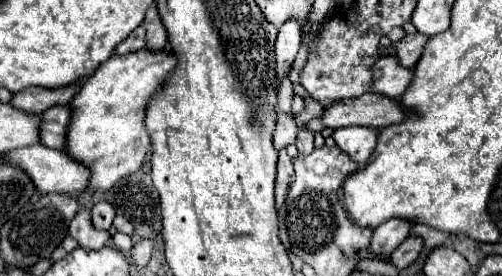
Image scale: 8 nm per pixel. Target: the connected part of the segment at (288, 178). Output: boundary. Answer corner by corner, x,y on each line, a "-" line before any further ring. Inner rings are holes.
286,149
278,153
278,175
276,175
276,207
280,209
286,201
286,193
290,189
290,183
294,181
294,167
292,159
286,155

